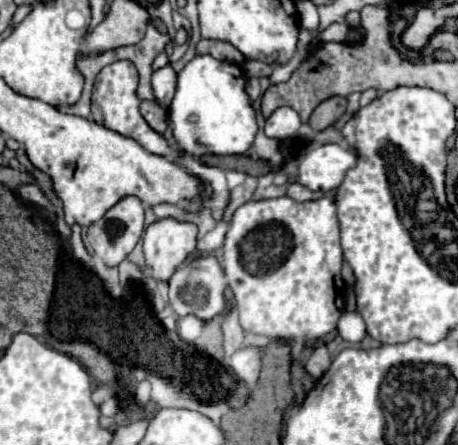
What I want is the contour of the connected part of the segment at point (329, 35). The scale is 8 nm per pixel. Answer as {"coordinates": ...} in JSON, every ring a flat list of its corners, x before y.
{"coordinates":[[346,22,332,24,332,26,328,26,326,30,320,32,320,40,322,42,344,42,348,32,350,32,350,26]]}

